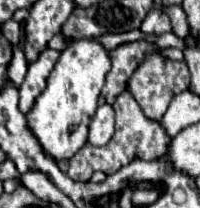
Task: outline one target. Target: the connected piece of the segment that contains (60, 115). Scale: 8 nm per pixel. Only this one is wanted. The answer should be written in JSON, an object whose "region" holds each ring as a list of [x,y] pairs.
{"region":[[[72,41],[60,55],[54,71],[48,77],[46,89],[36,97],[32,109],[26,113],[26,123],[40,147],[56,163],[68,161],[76,155],[88,139],[88,125],[98,107],[98,95],[104,87],[104,77],[110,71],[108,51],[92,41]]]}

